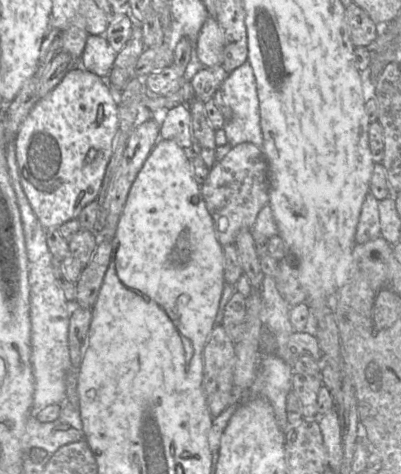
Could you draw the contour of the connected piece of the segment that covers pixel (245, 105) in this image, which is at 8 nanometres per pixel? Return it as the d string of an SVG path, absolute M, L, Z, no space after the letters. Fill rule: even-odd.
M246 61L231 71L219 91L224 103L232 110L232 118L222 128L228 144L233 147L248 142L262 149L257 85L250 63Z

